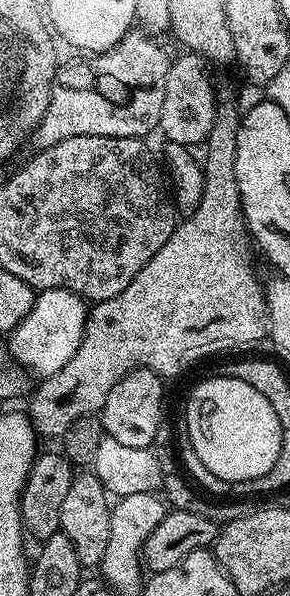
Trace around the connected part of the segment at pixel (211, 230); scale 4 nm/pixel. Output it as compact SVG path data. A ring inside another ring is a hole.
M219 84L216 96L215 121L204 142L206 161L201 162L204 180L198 210L179 220L172 235L168 235L168 243L164 243L164 247L160 247L160 251L156 251L156 255L144 263L136 279L132 279L132 283L128 283L120 295L97 302L89 310L86 333L80 347L76 347L76 355L72 355L72 359L68 359L68 363L64 363L56 375L43 380L42 386L35 391L30 401L28 416L39 438L61 439L72 423L82 416L101 414L108 399L108 391L112 391L112 387L116 387L116 383L120 383L120 379L134 369L150 369L159 377L169 379L177 375L178 364L185 353L194 353L197 349L206 349L221 341L227 341L230 345L250 345L253 341L267 340L266 291L263 282L258 282L250 266L250 257L246 254L247 228L241 214L242 200L236 183L236 139L240 108L233 91L226 86Z

